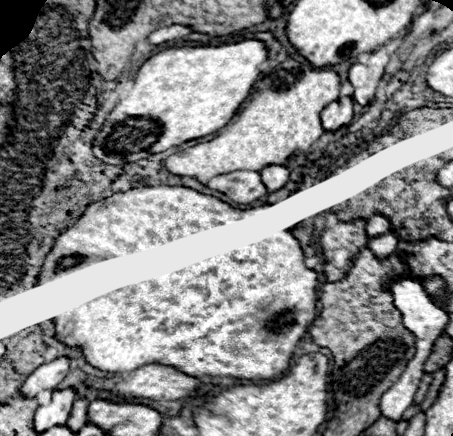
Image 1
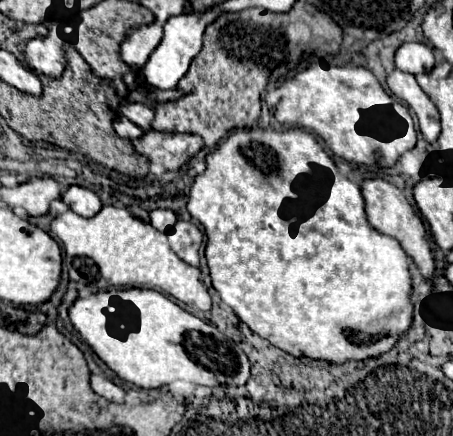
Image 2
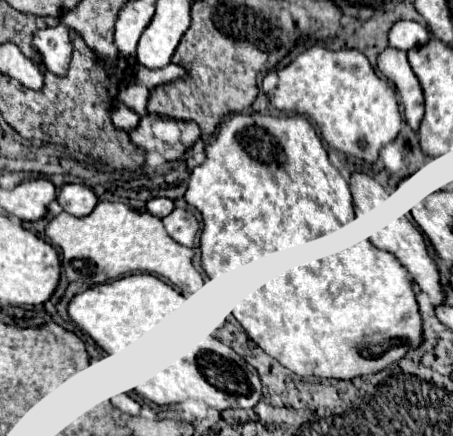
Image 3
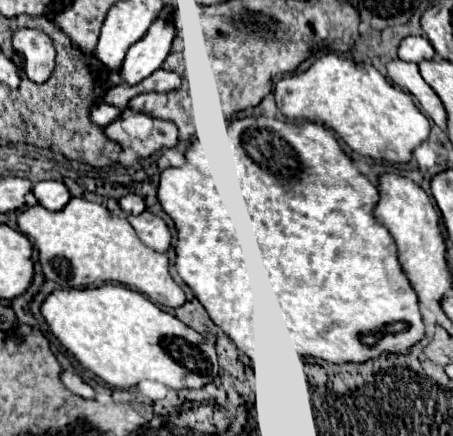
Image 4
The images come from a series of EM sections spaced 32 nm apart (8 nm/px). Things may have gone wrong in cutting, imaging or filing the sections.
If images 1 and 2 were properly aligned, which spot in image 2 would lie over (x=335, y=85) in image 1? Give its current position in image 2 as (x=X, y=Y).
(x=59, y=219)

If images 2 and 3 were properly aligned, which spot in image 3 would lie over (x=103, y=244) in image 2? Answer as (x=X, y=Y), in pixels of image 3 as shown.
(x=98, y=239)

